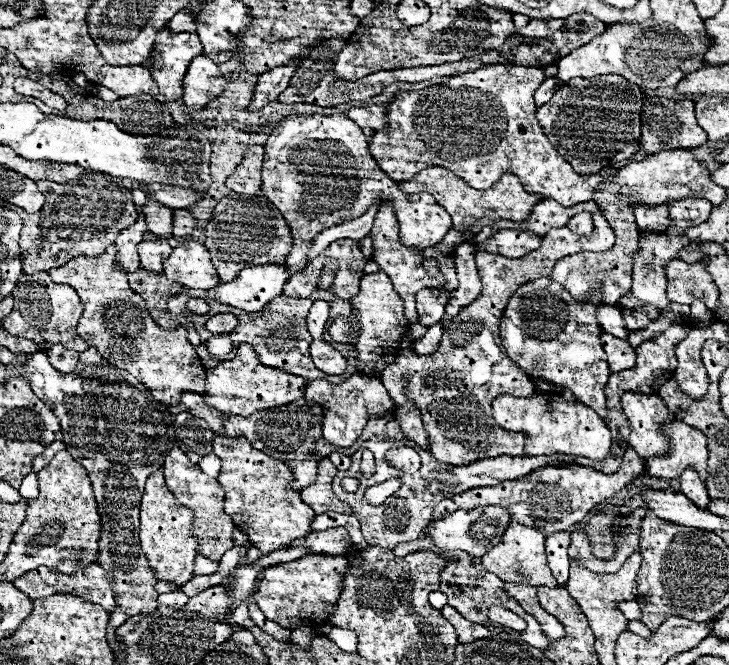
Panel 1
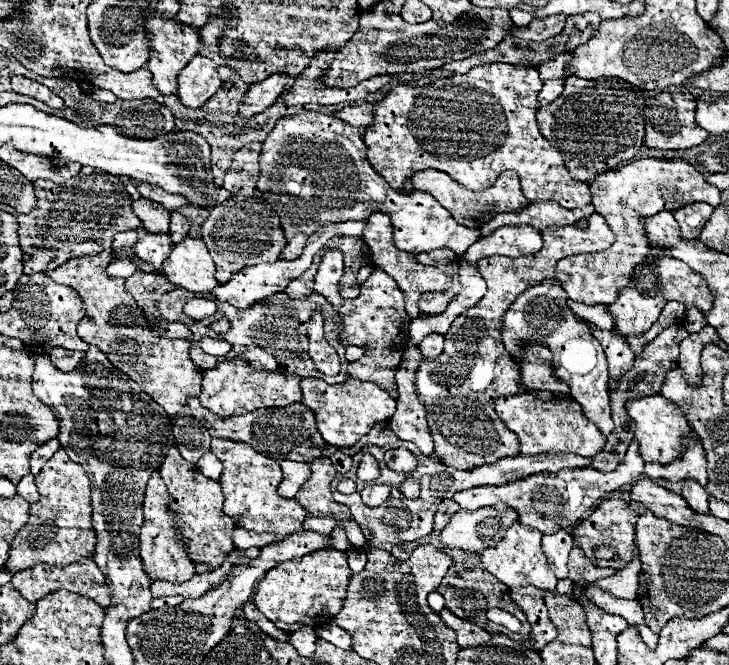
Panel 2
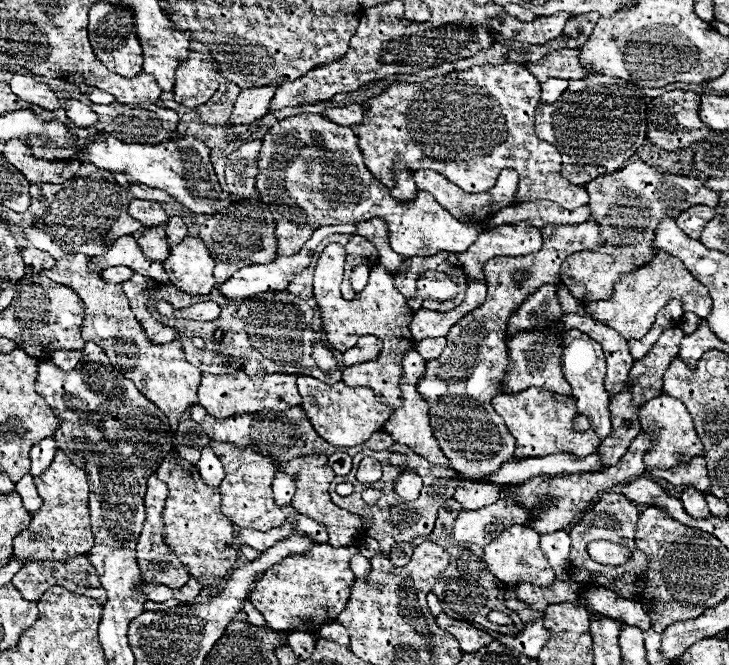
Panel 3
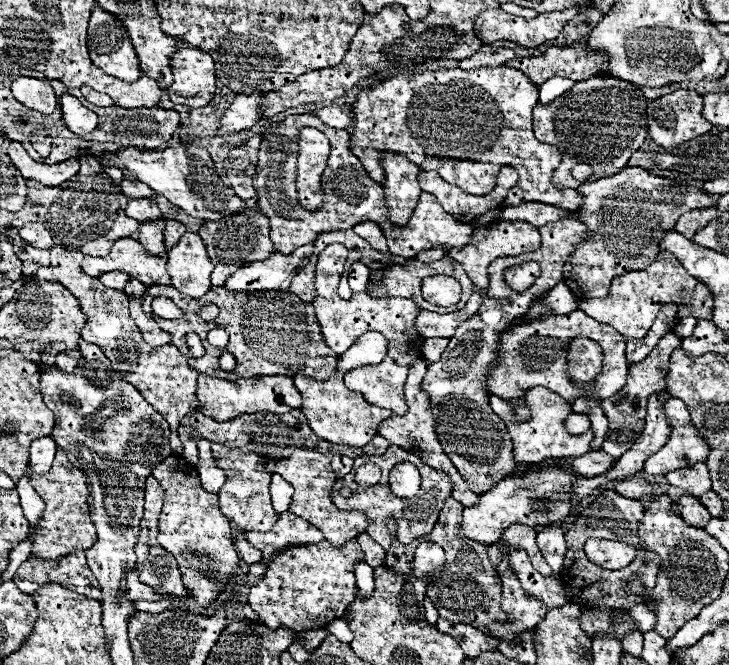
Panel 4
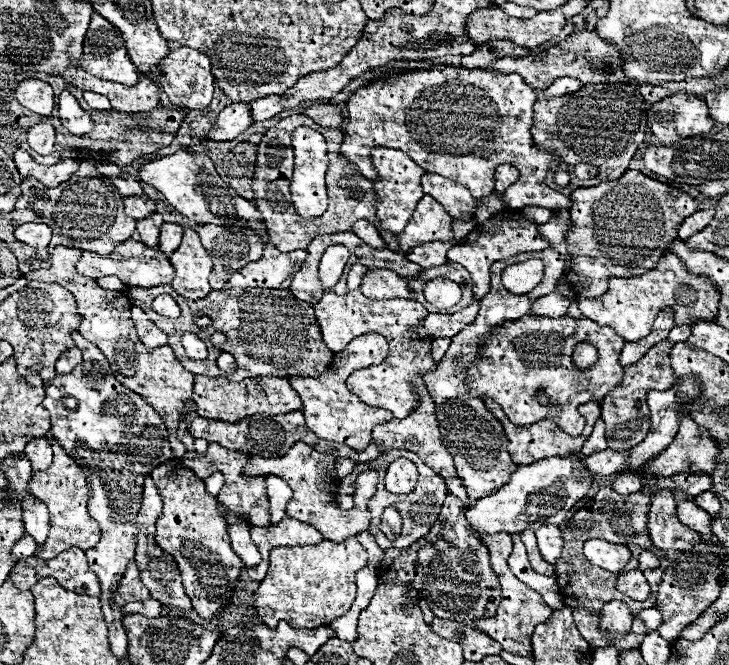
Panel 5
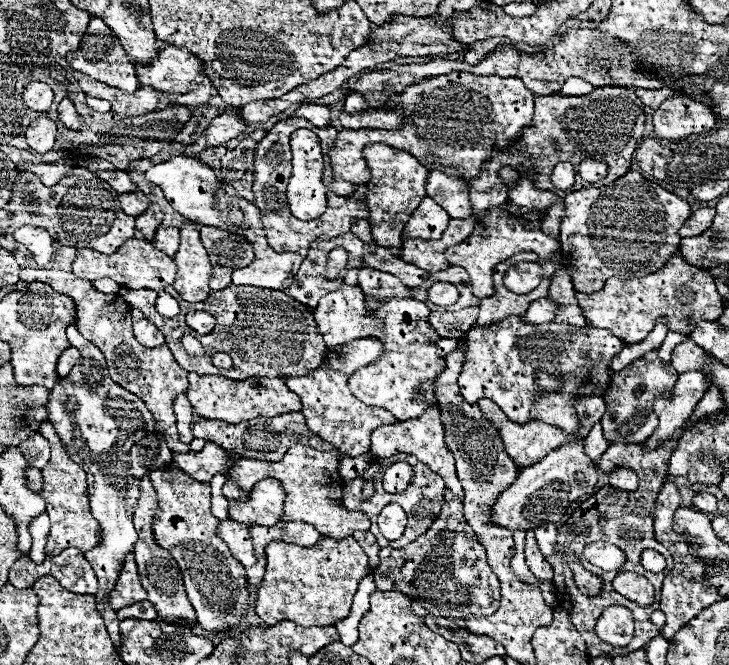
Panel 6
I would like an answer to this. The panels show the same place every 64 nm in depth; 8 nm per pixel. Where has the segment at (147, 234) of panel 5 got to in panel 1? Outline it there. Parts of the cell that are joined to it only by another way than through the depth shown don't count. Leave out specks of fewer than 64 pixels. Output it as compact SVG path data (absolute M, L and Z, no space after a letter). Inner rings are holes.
M154 238L154 240L142 240L138 244L138 254L140 254L140 268L150 270L150 272L162 272L162 262L166 256L170 256L172 246L168 244L166 238Z

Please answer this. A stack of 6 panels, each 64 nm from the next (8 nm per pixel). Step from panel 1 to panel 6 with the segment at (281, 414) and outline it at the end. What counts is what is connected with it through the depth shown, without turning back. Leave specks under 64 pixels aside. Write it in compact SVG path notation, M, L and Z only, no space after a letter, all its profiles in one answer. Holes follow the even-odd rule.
M290 412L274 418L254 418L242 424L226 424L222 420L200 420L198 424L192 426L194 438L204 438L206 442L214 442L226 452L234 456L246 456L252 460L282 460L282 456L290 450L290 444L306 444L310 448L318 448L322 452L334 452L336 448L332 444L326 444L322 438L314 436L306 424L304 416L300 412Z

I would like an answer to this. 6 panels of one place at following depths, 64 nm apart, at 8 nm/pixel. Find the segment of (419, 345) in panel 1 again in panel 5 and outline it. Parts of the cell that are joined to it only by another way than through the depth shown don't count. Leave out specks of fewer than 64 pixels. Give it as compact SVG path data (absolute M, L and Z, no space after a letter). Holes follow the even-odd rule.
M434 338L434 342L432 342L432 356L436 356L436 360L440 360L446 354L450 342L452 342L450 338Z

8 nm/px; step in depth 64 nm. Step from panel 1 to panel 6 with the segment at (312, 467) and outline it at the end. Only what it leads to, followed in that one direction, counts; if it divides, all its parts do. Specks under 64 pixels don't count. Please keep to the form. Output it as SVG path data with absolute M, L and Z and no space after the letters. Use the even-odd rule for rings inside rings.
M260 480L254 486L254 492L250 494L248 502L230 500L228 514L230 520L236 520L246 526L252 524L270 526L280 520L282 504L284 504L282 484L278 480Z

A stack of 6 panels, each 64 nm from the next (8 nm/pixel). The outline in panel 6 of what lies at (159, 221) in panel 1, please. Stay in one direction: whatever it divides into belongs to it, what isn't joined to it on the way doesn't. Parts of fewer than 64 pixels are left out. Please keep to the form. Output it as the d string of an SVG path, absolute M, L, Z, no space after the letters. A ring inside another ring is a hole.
M132 190L132 192L126 192L126 194L120 194L120 204L122 204L122 210L126 214L138 216L150 206L150 198L140 190Z

